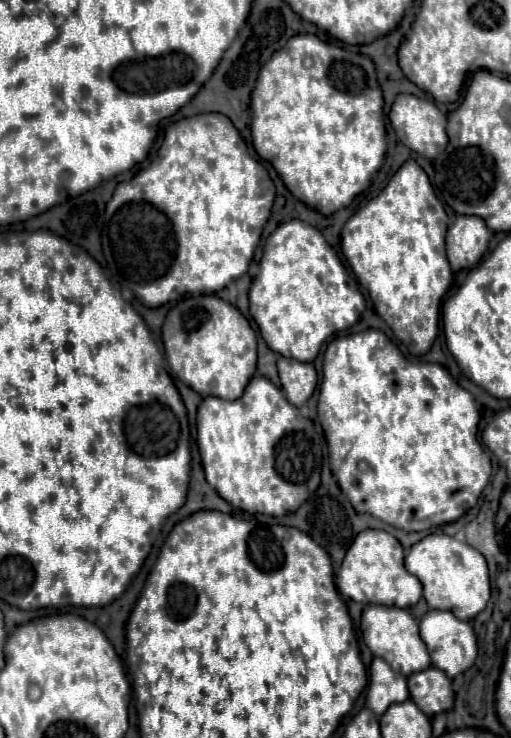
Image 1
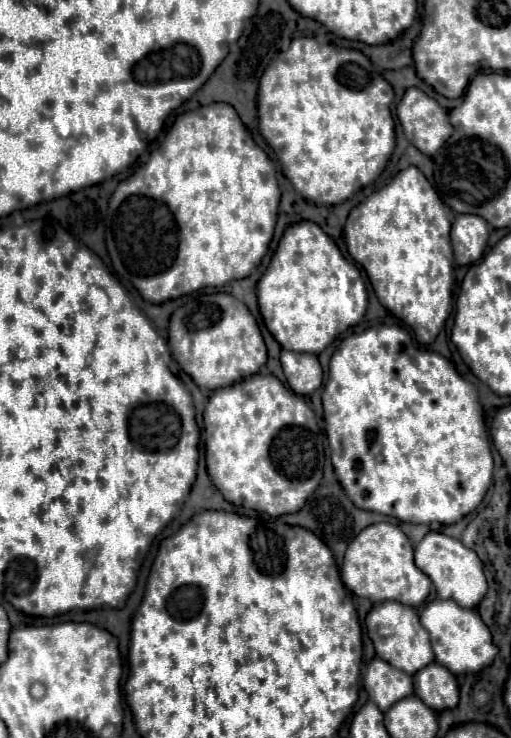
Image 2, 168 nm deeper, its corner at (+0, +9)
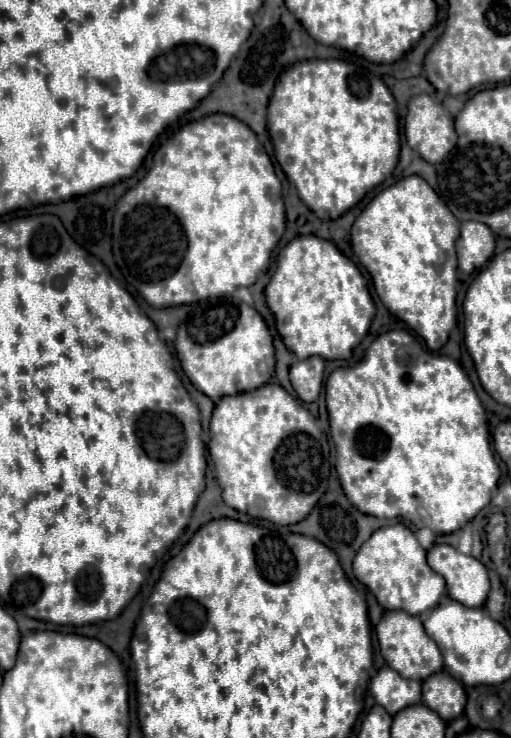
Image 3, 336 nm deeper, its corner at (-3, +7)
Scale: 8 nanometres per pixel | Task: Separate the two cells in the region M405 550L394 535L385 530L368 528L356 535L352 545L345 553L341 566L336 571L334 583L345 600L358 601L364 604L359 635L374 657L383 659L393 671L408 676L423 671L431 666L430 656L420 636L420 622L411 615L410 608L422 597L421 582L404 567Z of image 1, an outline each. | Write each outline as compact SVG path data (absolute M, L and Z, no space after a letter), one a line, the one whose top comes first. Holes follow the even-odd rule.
M368 528L356 535L336 571L334 583L345 600L364 605L411 608L422 597L421 582L404 567L405 550L394 535L385 530Z
M366 604L359 632L374 657L383 659L393 671L404 676L431 666L427 647L420 636L420 622L411 614L410 608Z

